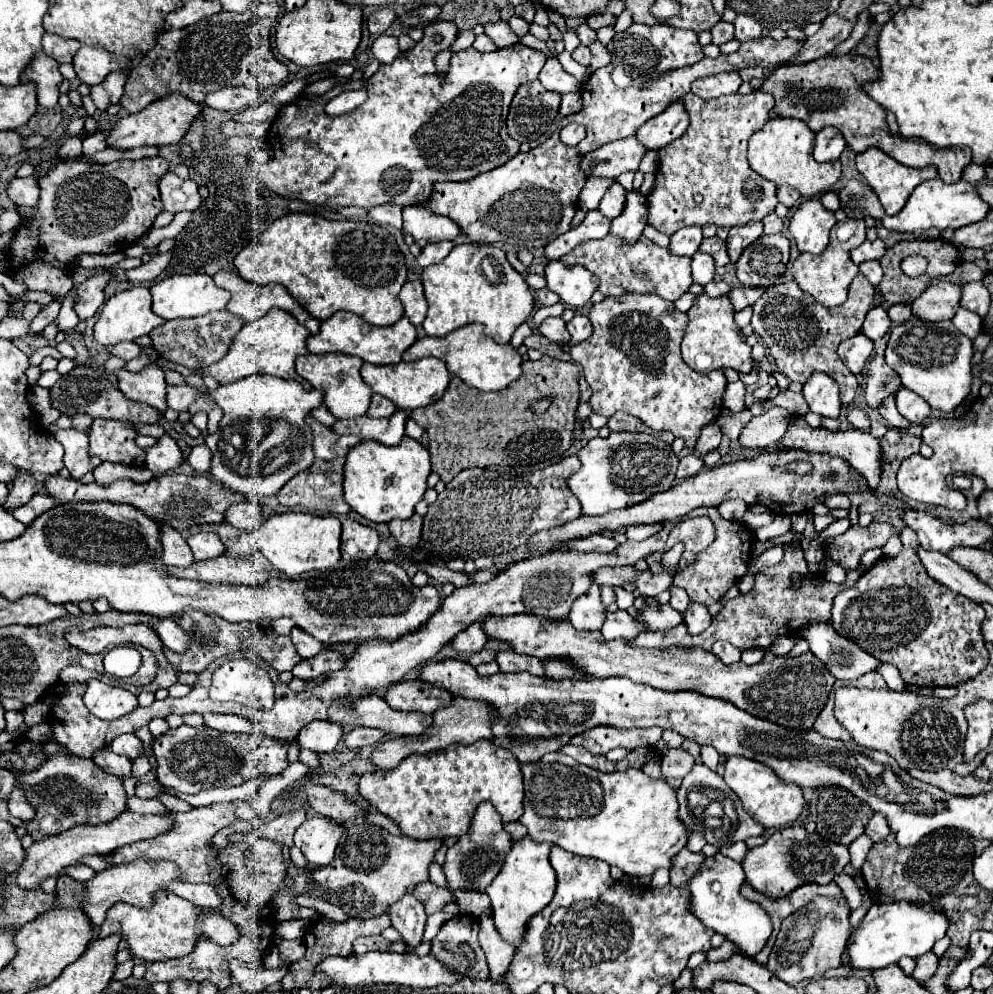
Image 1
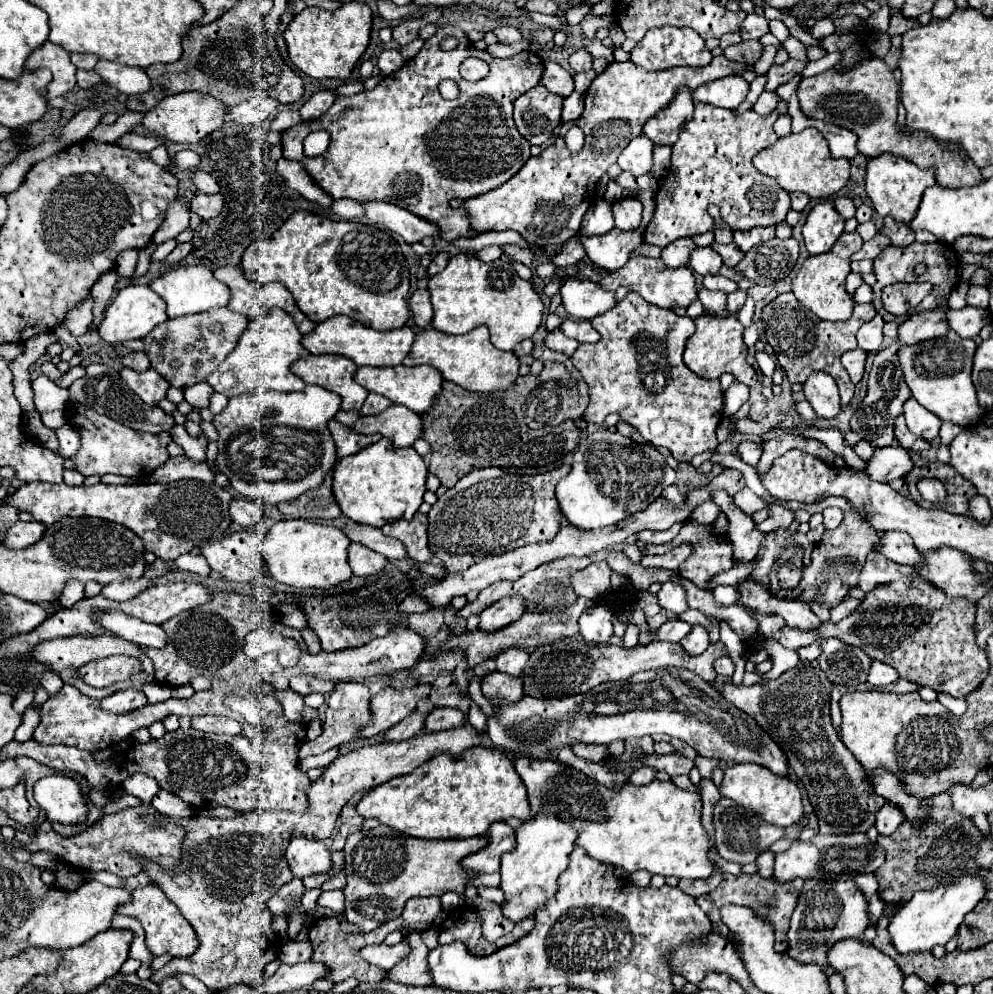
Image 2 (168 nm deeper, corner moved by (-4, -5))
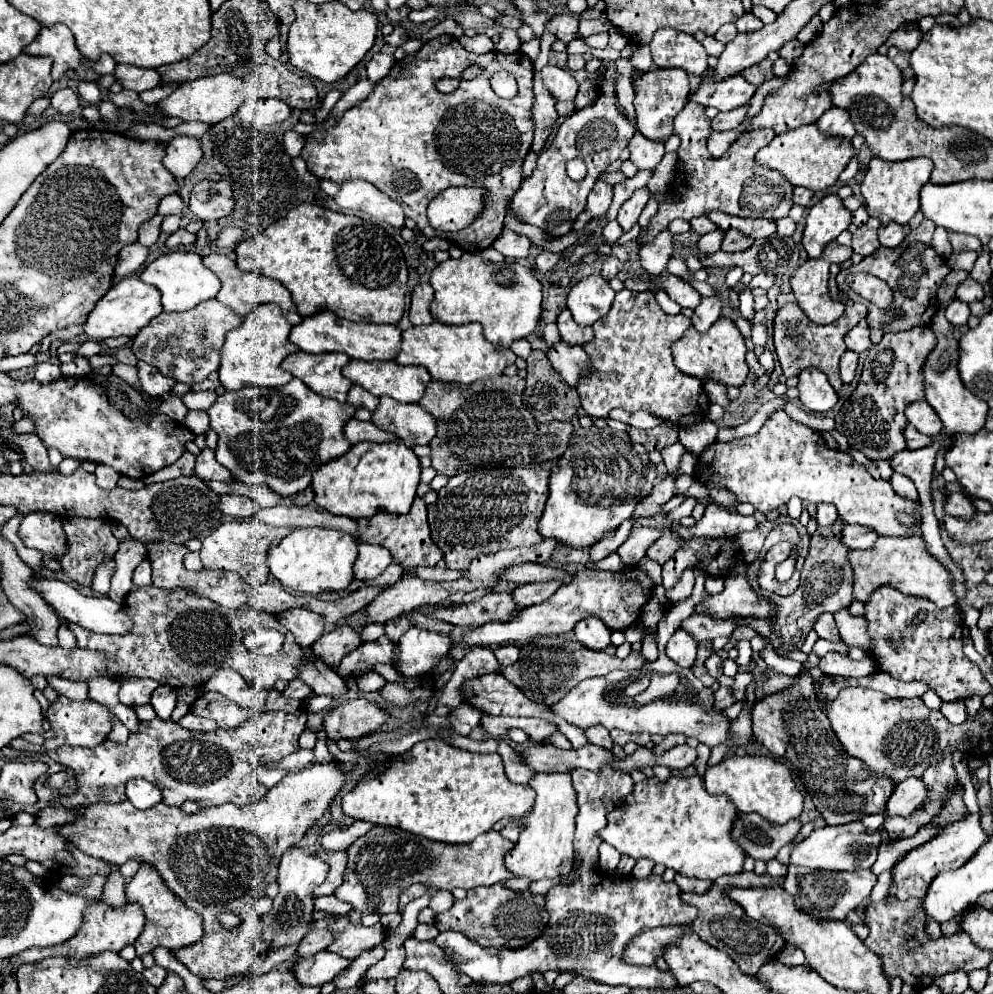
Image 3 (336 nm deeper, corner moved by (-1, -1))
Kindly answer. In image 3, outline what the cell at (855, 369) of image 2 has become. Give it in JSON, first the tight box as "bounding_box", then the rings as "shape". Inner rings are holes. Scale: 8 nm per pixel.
{"bounding_box":[839,351,857,385],"shape":[[[845,351],[841,355],[841,361],[839,361],[839,375],[841,375],[841,381],[847,385],[853,381],[855,377],[855,367],[857,367],[857,353],[853,351]]]}

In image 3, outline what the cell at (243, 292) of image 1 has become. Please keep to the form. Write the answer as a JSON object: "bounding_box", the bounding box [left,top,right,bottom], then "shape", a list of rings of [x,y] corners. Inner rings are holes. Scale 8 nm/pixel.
{"bounding_box":[203,253,303,325],"shape":[[[211,253],[211,255],[203,257],[203,263],[221,279],[221,289],[219,289],[219,293],[217,293],[217,299],[219,299],[221,303],[225,303],[227,307],[231,307],[237,315],[245,317],[245,315],[247,315],[255,305],[259,305],[259,303],[277,303],[277,305],[281,307],[285,319],[287,319],[291,325],[301,323],[303,317],[297,313],[297,309],[295,309],[295,305],[293,305],[293,301],[291,301],[291,293],[289,293],[279,281],[269,279],[269,277],[261,275],[261,273],[241,271],[241,269],[235,265],[235,261],[231,261],[227,255]]]}

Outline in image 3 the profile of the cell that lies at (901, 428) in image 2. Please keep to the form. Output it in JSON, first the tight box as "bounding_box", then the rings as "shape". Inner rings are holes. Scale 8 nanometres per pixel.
{"bounding_box":[905,425,933,449],"shape":[[[913,425],[905,427],[905,439],[907,439],[907,449],[921,449],[921,447],[927,447],[933,443],[931,437],[919,433]]]}

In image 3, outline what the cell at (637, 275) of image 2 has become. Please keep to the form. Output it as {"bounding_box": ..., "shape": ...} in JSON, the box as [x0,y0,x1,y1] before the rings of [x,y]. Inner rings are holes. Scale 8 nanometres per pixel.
{"bounding_box":[657,273,701,309],"shape":[[[661,273],[657,277],[661,277],[659,287],[665,287],[667,289],[667,295],[669,295],[671,301],[675,301],[681,307],[689,307],[689,309],[695,309],[699,305],[701,295],[691,285],[683,283],[679,277],[669,275],[669,273]]]}

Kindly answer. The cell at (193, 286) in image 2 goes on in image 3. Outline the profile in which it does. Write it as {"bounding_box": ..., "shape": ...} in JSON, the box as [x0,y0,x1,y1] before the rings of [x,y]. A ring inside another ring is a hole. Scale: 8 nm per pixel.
{"bounding_box":[141,251,221,313],"shape":[[[173,251],[173,253],[161,255],[159,259],[155,259],[143,269],[141,279],[161,291],[161,305],[163,305],[163,311],[167,313],[187,311],[199,305],[201,301],[213,299],[217,295],[217,289],[221,287],[217,275],[201,263],[201,257],[197,253],[191,253],[191,251]]]}

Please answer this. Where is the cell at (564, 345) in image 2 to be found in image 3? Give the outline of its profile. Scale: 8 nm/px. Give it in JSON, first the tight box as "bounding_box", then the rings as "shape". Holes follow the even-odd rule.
{"bounding_box":[547,341,591,389],"shape":[[[563,341],[557,343],[555,347],[551,347],[547,351],[547,357],[549,357],[553,369],[561,375],[561,379],[571,389],[577,389],[577,383],[591,371],[591,361],[585,355],[585,351],[581,347],[569,349],[569,345],[565,345]]]}

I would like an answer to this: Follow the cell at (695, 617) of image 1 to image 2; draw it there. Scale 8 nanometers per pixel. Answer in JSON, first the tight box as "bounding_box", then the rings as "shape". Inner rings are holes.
{"bounding_box":[680,625,710,655],"shape":[[[692,625],[692,631],[680,641],[680,645],[686,649],[686,653],[690,655],[700,655],[704,653],[704,649],[710,645],[708,639],[708,631],[702,625]]]}

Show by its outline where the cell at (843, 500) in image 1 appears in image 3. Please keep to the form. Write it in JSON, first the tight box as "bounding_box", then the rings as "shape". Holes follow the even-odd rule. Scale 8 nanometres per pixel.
{"bounding_box":[817,505,837,525],"shape":[[[817,505],[817,523],[819,525],[833,525],[837,521],[837,511],[833,505]]]}

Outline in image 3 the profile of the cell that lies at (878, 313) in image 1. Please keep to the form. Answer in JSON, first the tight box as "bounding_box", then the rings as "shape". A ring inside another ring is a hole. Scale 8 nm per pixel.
{"bounding_box":[845,321,871,353],"shape":[[[861,321],[859,325],[855,325],[847,335],[845,335],[845,345],[849,351],[855,351],[855,353],[863,353],[865,349],[871,347],[871,341],[869,341],[869,327],[865,321]]]}

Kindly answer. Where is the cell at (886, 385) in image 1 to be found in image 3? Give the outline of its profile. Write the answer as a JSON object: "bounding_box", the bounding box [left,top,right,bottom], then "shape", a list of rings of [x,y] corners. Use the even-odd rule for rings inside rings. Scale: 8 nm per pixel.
{"bounding_box":[835,327,937,461],"shape":[[[913,327],[911,331],[885,333],[881,343],[867,349],[863,373],[853,395],[835,415],[835,429],[847,437],[849,445],[859,449],[871,461],[887,461],[895,453],[907,449],[903,431],[907,425],[905,407],[925,397],[923,365],[935,349],[937,339],[929,327]]]}

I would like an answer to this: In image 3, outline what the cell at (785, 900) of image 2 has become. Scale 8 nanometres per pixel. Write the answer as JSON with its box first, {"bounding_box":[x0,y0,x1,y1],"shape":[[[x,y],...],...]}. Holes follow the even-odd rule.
{"bounding_box":[681,871,785,975],"shape":[[[743,871],[737,877],[721,877],[721,881],[715,881],[713,889],[709,889],[707,895],[681,893],[681,901],[699,909],[699,915],[693,921],[693,931],[709,945],[725,951],[739,965],[739,969],[747,975],[755,975],[757,969],[761,969],[761,965],[765,965],[765,961],[773,959],[783,949],[785,941],[781,941],[781,935],[777,933],[777,929],[765,927],[765,925],[745,917],[745,911],[737,903],[733,903],[729,897],[725,897],[723,891],[733,885],[735,887],[767,887],[767,885],[775,885],[775,883],[783,883],[783,879],[773,879],[769,875],[757,875],[757,873]]]}

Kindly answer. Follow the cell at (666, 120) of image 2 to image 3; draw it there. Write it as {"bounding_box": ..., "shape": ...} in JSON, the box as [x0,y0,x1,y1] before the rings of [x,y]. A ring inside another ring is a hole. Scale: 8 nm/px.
{"bounding_box":[633,69,689,143],"shape":[[[651,69],[633,81],[633,89],[635,89],[633,107],[639,133],[651,141],[665,143],[673,133],[673,117],[685,107],[689,99],[687,73],[683,69]]]}

